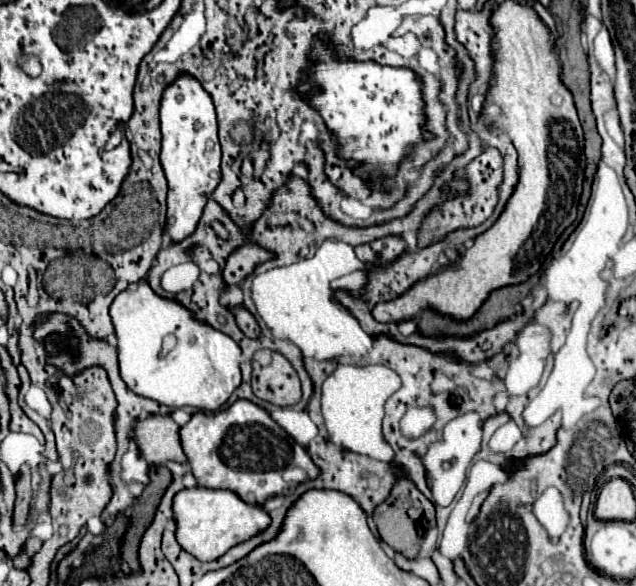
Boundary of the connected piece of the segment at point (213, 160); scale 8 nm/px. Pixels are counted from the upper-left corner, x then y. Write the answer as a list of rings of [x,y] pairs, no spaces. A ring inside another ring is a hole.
[[[181,75],[171,83],[161,99],[161,165],[169,183],[167,195],[167,225],[165,235],[171,243],[181,243],[193,235],[201,219],[207,197],[221,181],[221,145],[217,139],[215,107],[201,83],[189,75]]]

